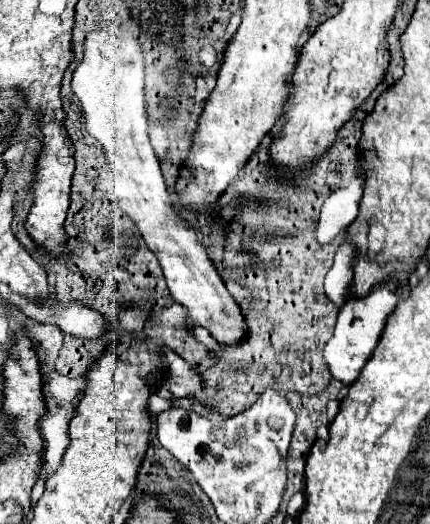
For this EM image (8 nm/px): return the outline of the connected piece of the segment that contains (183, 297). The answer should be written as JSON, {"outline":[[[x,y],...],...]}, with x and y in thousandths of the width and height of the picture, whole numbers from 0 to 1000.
{"outline":[[[240,38],[230,61],[212,61],[198,76],[198,111],[170,137],[165,164],[193,198],[202,252],[240,279],[249,298],[253,363],[263,382],[319,427],[337,466],[370,492],[402,573],[435,588],[444,611],[477,626],[509,656],[556,656],[574,637],[560,588],[523,550],[505,511],[481,492],[458,447],[393,385],[398,378],[374,317],[342,260],[333,99],[319,88],[319,76],[277,46]]]}

